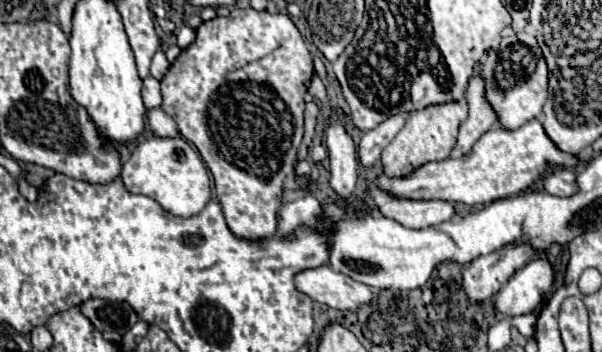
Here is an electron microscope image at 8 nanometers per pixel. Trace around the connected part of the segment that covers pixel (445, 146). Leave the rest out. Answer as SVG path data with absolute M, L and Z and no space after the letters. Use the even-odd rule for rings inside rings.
M445 103L445 105L431 105L423 111L411 113L405 127L395 135L395 139L385 147L381 155L381 165L385 175L409 175L409 171L415 171L421 167L421 163L429 161L441 161L447 159L451 149L457 141L457 129L467 119L467 103Z

